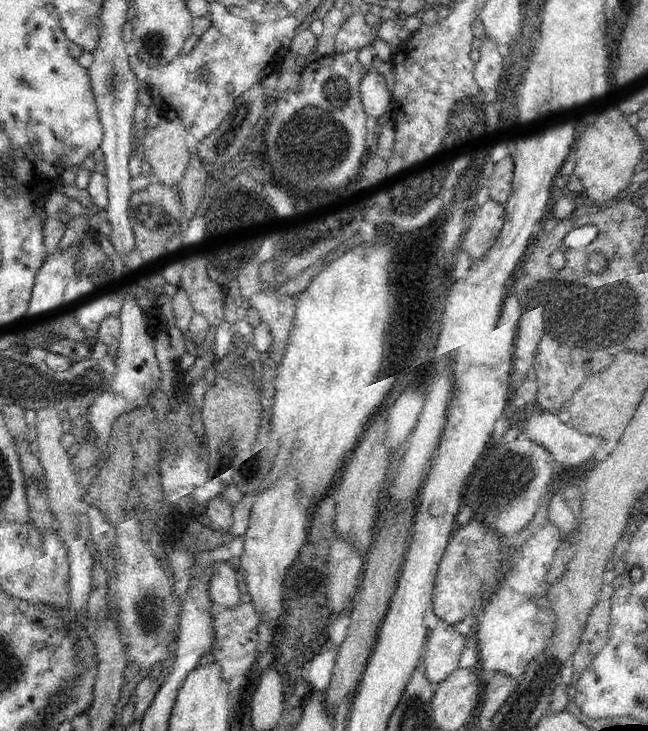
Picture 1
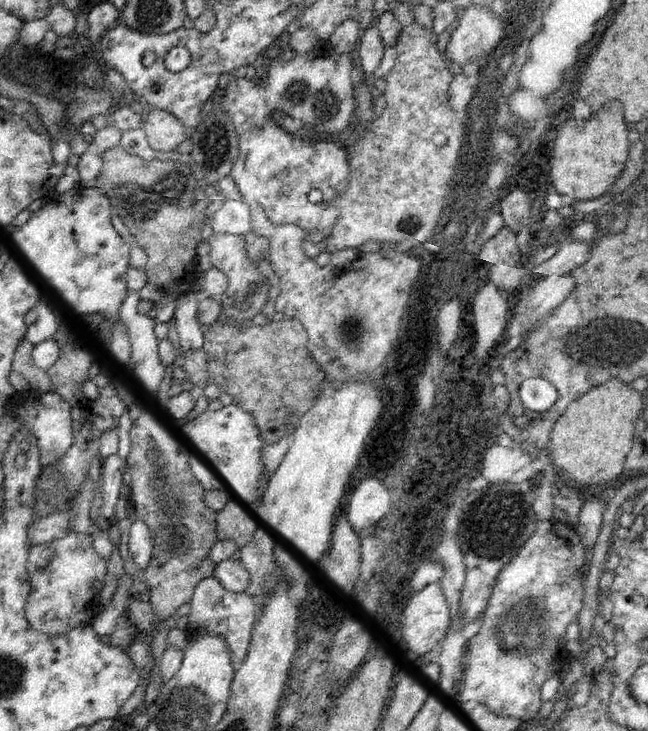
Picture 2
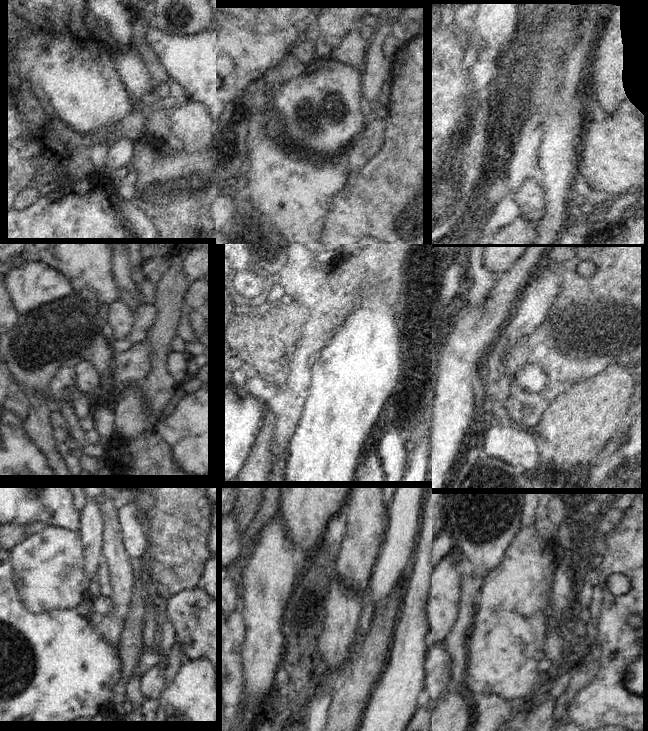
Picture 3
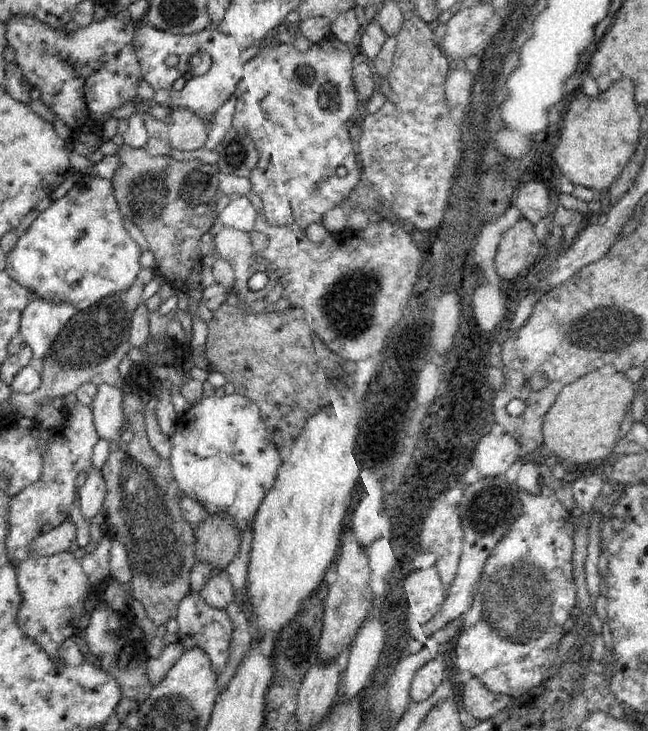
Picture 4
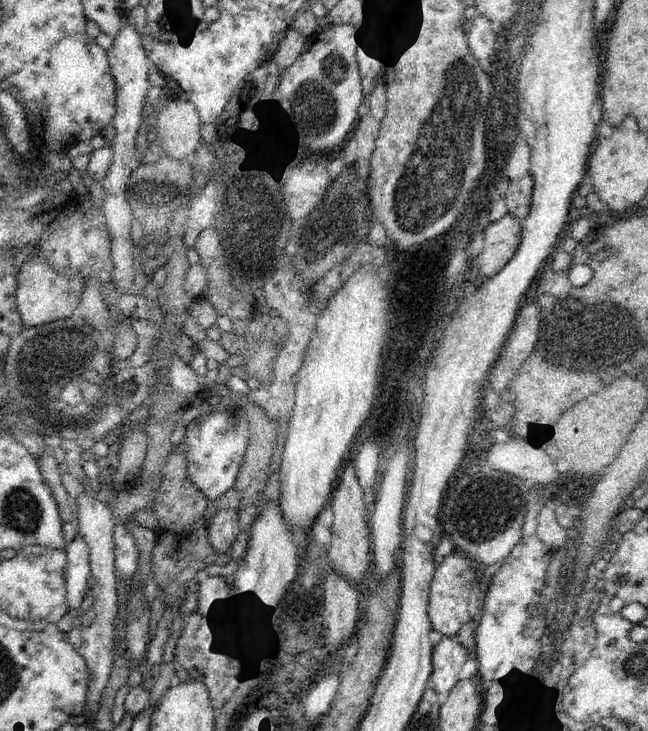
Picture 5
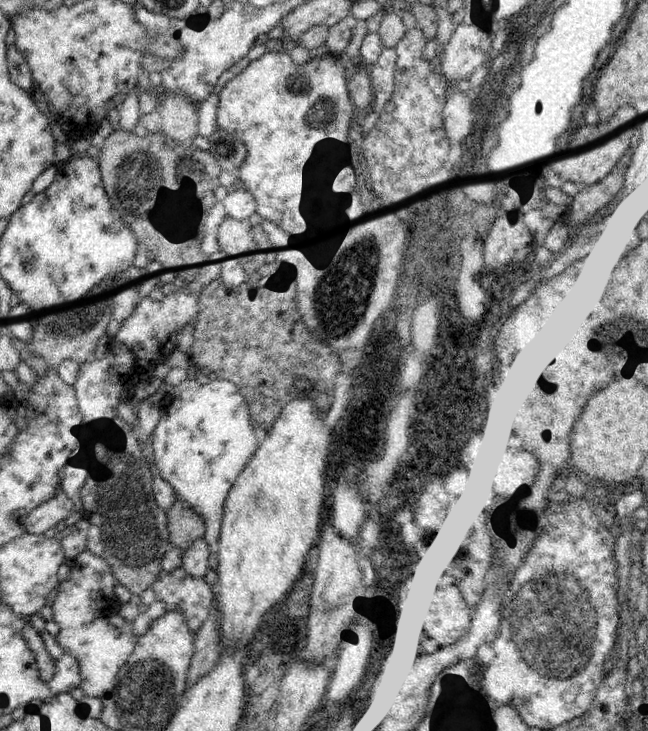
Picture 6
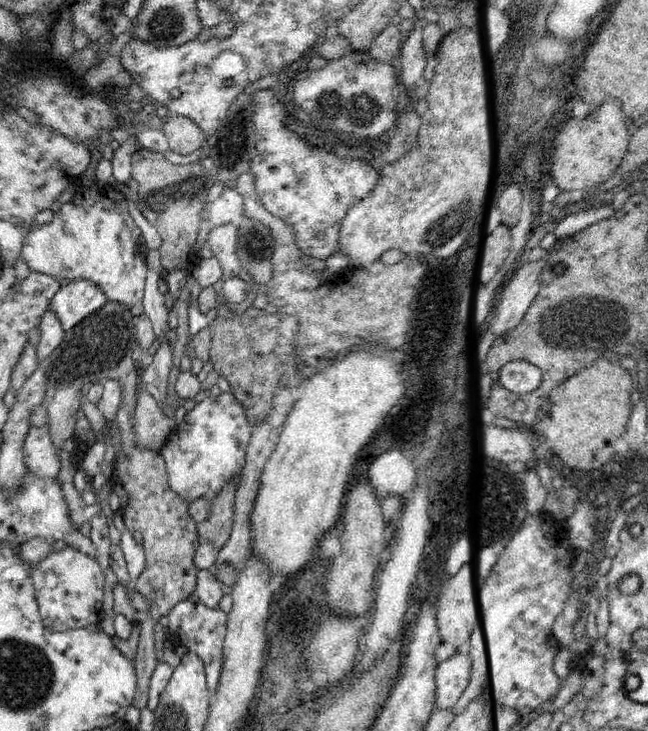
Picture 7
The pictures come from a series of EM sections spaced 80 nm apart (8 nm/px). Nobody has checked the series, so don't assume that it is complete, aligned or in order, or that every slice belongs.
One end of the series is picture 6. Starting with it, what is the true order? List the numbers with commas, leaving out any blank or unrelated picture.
6, 4, 2, 7, 3, 5, 1

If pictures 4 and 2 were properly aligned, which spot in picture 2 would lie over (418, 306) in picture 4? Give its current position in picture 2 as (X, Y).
(415, 323)

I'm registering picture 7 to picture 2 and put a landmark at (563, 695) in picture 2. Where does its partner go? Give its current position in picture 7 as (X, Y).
(559, 692)

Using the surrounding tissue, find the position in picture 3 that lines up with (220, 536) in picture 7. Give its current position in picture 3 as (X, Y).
(237, 530)

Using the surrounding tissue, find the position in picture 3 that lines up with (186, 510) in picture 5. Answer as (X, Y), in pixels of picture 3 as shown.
(185, 494)

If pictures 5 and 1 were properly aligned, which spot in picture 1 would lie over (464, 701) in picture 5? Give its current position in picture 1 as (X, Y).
(456, 692)

